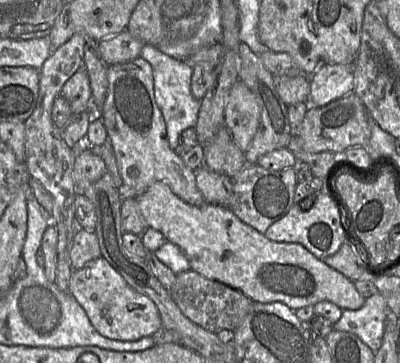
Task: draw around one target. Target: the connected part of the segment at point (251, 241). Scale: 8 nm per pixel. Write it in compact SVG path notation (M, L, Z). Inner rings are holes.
M154 183L137 198L141 214L148 226L160 231L167 241L176 244L188 258L190 269L204 277L219 281L241 291L253 302L282 302L292 310L330 301L341 309L356 310L363 306L365 297L356 289L354 282L328 266L299 243L276 242L268 239L250 225L241 221L227 206L205 202L194 206L179 198L163 183Z

